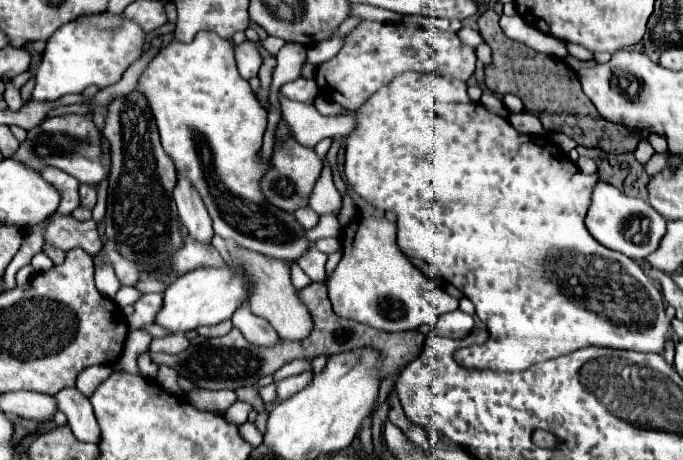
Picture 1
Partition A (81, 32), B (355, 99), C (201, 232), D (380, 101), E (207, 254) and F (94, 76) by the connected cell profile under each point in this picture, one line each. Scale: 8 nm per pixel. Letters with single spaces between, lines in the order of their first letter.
A F
B
C
D
E

